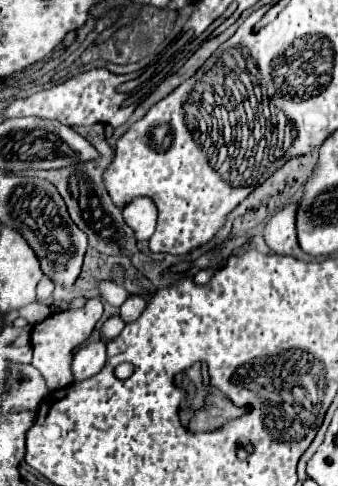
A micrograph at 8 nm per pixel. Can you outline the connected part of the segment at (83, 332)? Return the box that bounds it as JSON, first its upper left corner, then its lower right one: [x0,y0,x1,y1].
[31,299,103,392]

